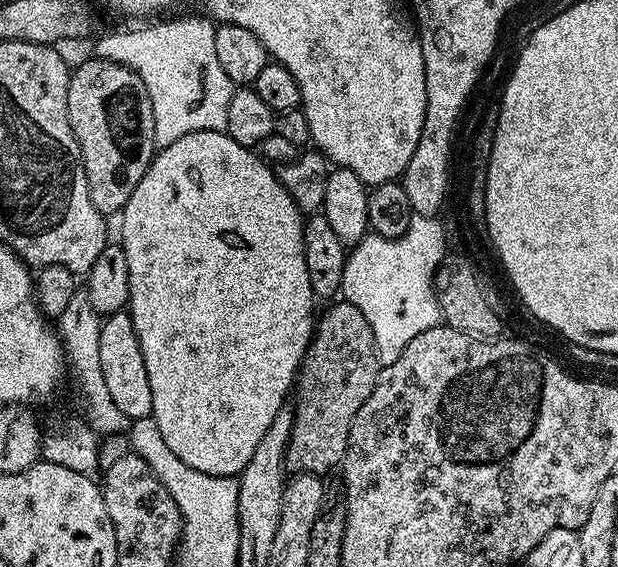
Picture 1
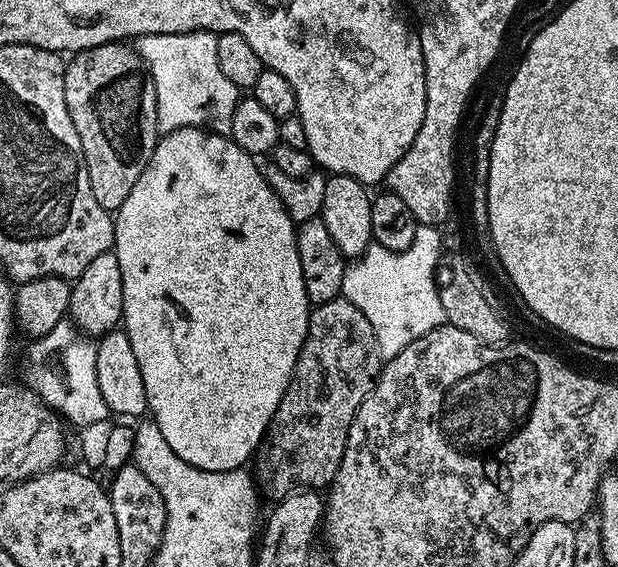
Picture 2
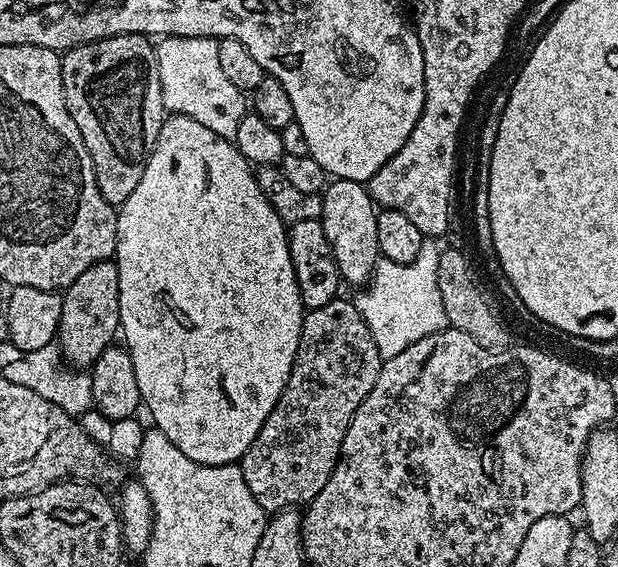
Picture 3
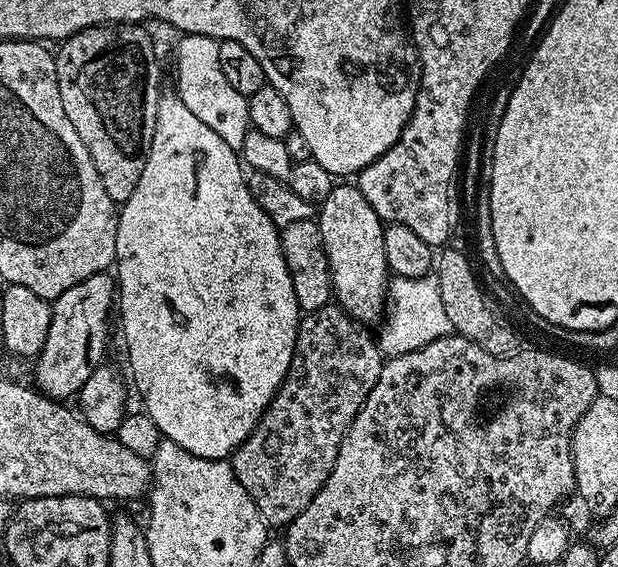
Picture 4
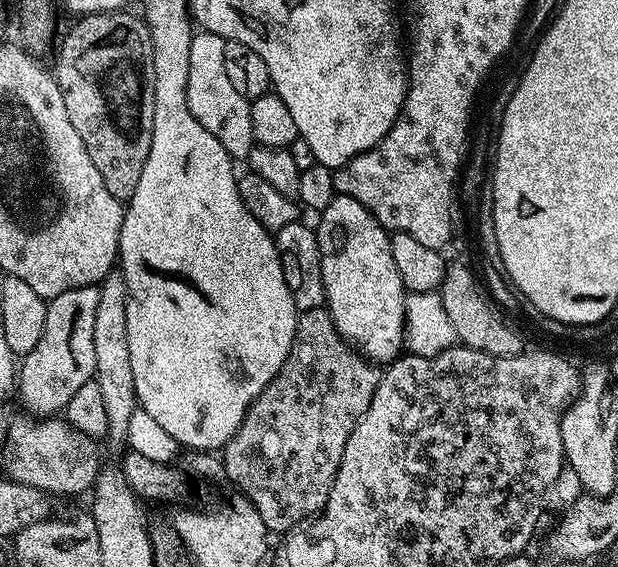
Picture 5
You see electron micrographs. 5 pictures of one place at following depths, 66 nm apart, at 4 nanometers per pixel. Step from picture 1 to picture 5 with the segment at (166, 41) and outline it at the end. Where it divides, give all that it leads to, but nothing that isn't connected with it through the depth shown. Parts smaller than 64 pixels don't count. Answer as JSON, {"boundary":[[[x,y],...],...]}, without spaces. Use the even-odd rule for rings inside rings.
{"boundary":[[[197,31],[190,42],[190,74],[188,75],[188,109],[233,158],[233,161],[247,161],[254,147],[250,126],[250,101],[234,90],[226,74],[224,61],[224,39],[213,32]]]}

